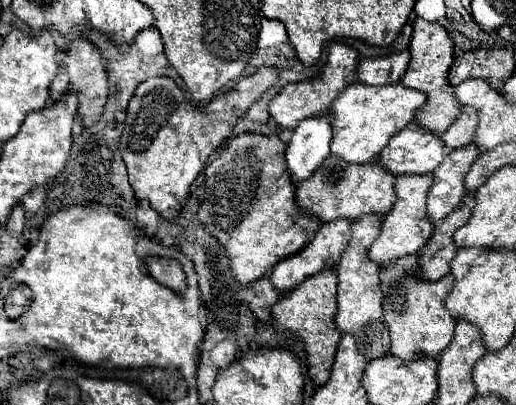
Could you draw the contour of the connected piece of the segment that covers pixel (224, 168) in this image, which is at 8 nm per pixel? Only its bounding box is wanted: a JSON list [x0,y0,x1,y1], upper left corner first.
[199,133,322,285]

